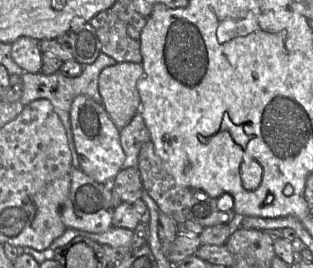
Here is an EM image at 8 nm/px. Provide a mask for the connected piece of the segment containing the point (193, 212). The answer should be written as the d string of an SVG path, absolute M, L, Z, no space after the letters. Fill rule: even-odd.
M190 188L191 199L185 207L186 220L192 220L201 226L215 226L228 224L235 215L235 211L222 211L217 207L217 198L209 197L203 190Z

